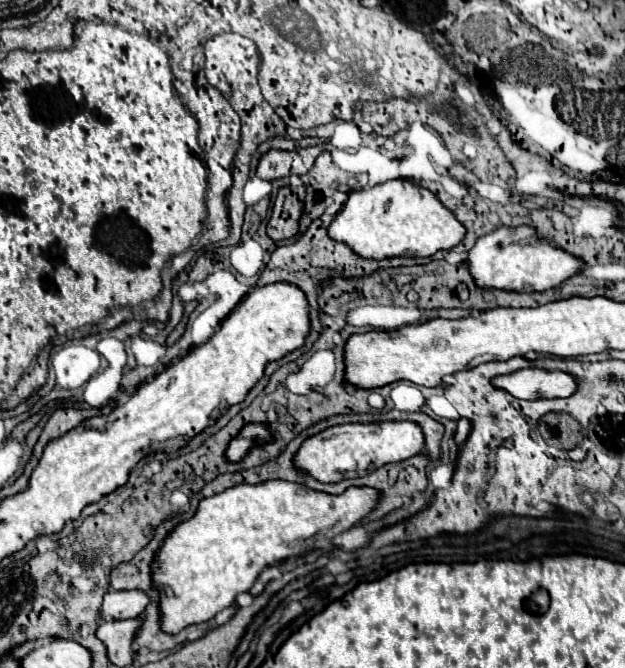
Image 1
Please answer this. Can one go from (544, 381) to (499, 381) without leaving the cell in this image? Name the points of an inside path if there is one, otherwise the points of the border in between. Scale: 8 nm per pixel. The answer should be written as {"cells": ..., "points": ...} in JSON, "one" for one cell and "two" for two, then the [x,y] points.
{"cells":"one","points":[[522,384]]}

